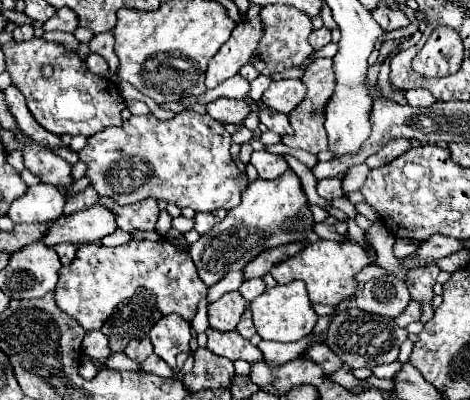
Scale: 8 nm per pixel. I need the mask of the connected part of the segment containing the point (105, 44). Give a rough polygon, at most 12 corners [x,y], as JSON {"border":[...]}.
{"border":[[112,32],[96,34],[90,52],[106,58],[110,74],[118,72],[118,56],[114,54]]}

